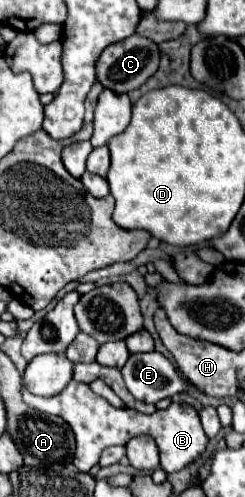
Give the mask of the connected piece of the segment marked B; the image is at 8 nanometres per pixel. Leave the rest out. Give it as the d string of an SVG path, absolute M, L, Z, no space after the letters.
M72 380L60 394L42 398L30 394L26 388L22 388L24 402L32 408L44 412L44 414L56 414L64 418L74 434L76 434L76 454L74 454L74 466L80 472L88 472L94 464L100 462L100 454L108 446L126 444L130 438L146 434L156 440L156 446L160 450L160 466L166 472L180 472L182 468L190 466L196 458L202 456L202 452L208 446L208 438L202 430L198 412L190 404L176 404L172 402L166 410L156 410L156 414L142 414L138 410L130 408L114 408L104 398L96 396L88 384Z

